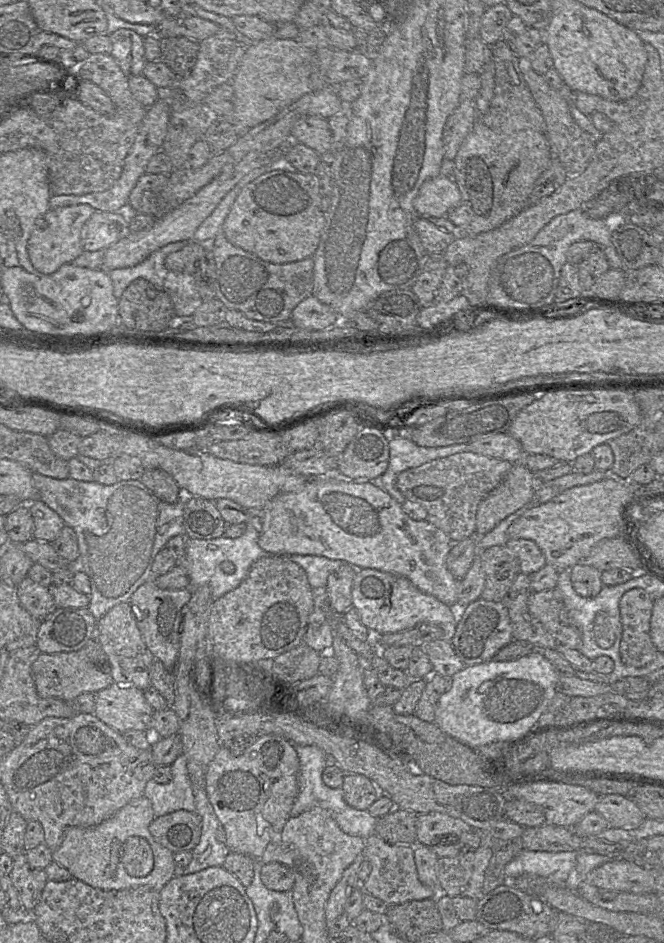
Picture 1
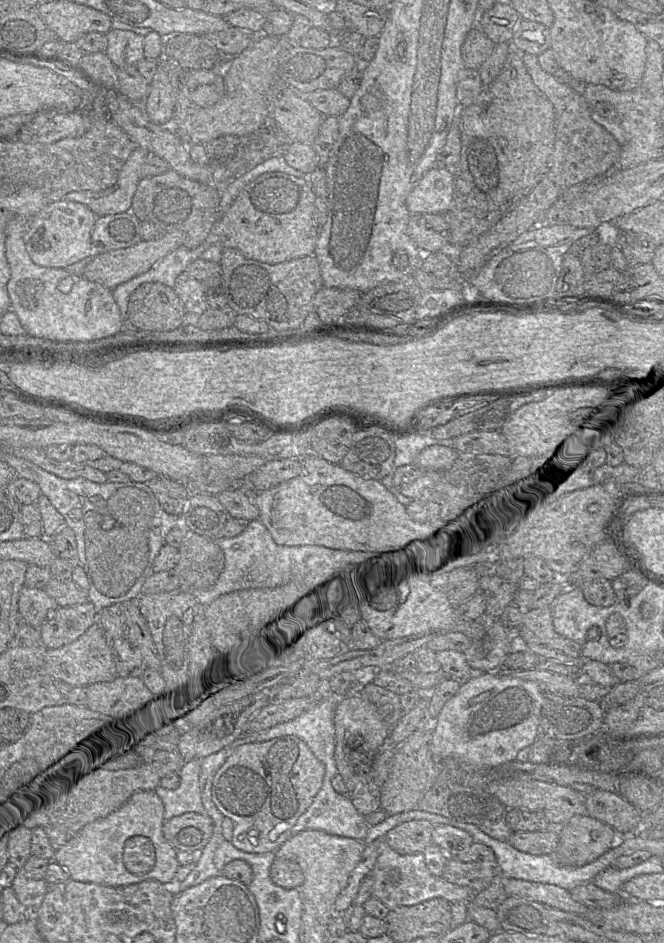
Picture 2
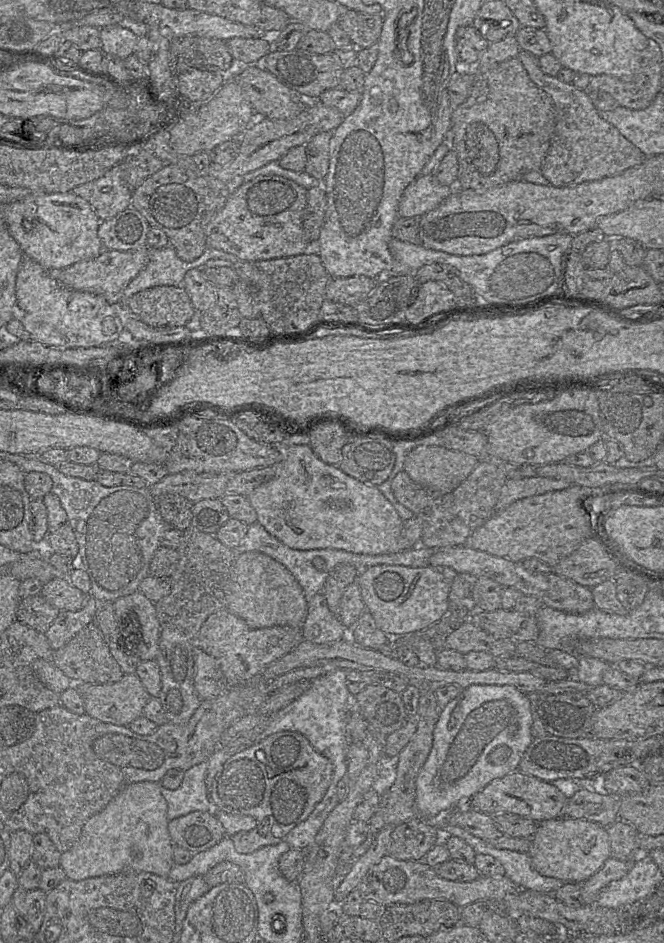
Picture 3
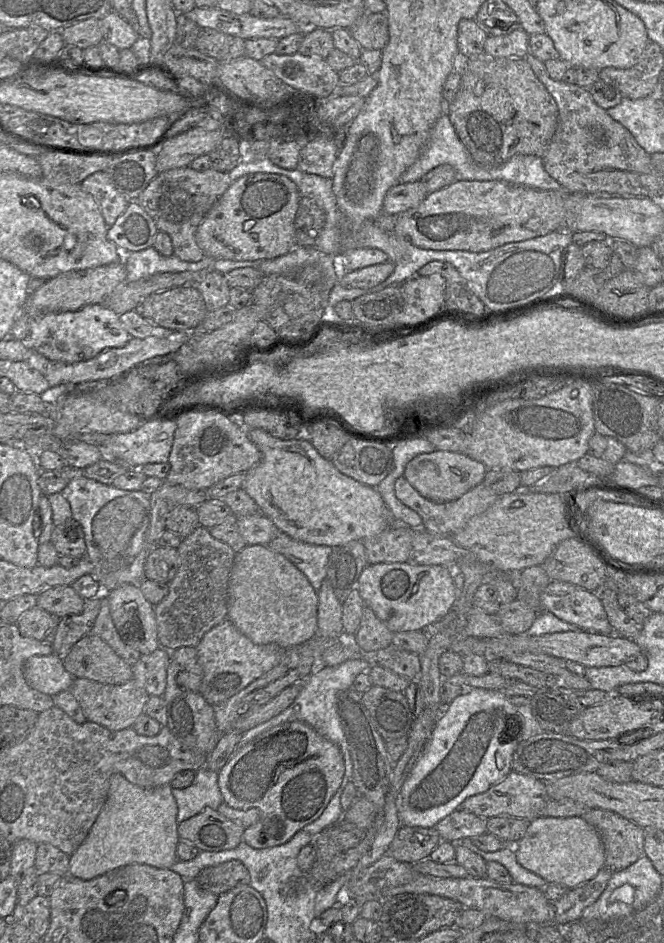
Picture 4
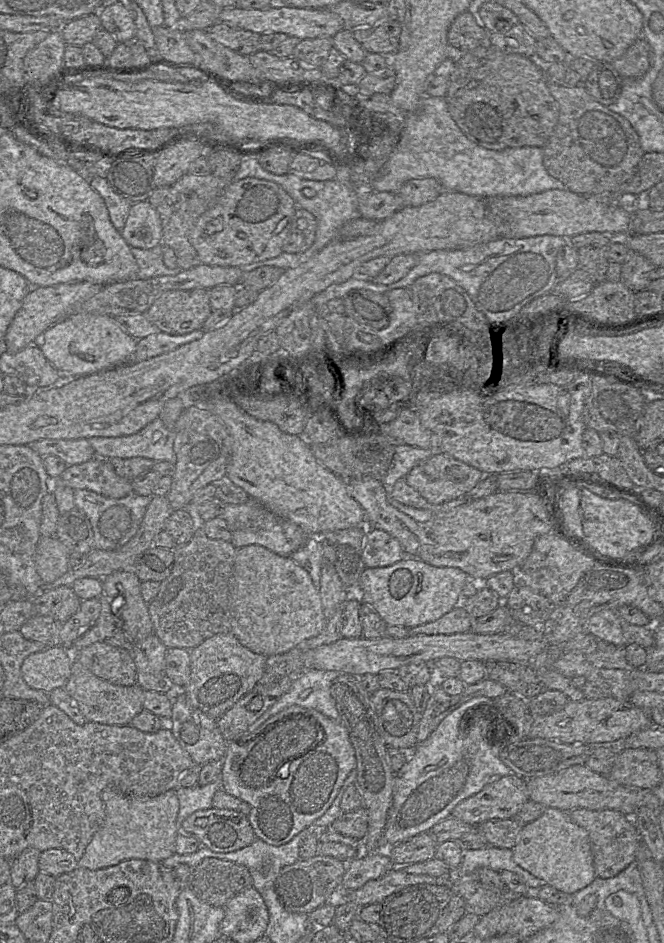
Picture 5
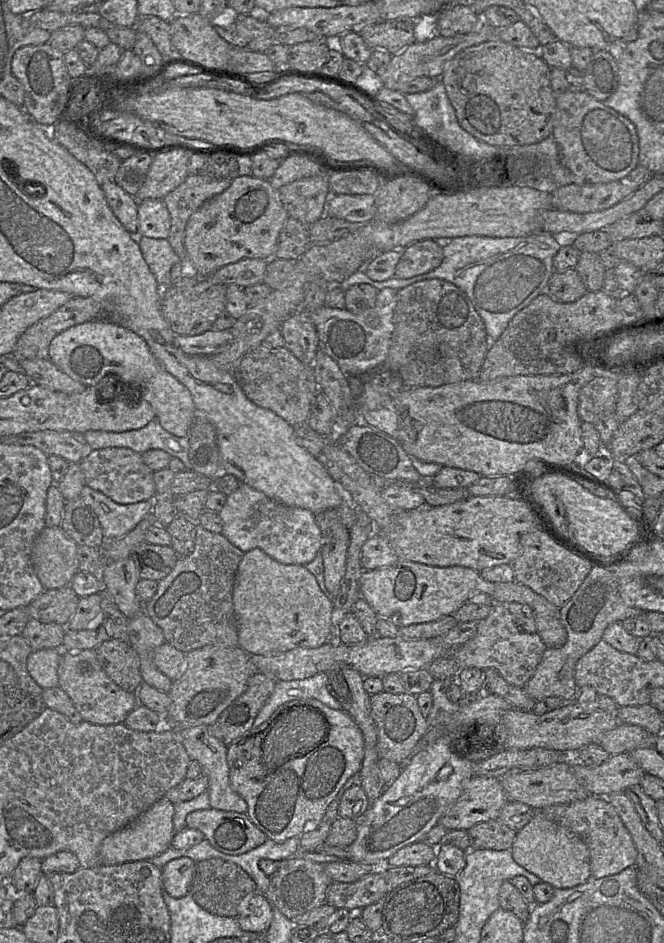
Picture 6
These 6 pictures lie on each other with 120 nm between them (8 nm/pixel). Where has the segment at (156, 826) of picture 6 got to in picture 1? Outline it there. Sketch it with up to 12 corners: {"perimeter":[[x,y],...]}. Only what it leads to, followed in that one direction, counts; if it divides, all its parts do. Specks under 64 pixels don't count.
{"perimeter":[[142,796],[69,828],[53,861],[110,891],[161,889],[174,854]]}

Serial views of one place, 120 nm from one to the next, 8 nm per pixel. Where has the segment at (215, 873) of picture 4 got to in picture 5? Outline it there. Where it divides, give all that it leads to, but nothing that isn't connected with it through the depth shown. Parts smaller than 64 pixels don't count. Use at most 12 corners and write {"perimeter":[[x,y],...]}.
{"perimeter":[[204,858],[190,868],[199,900],[224,908],[252,886],[248,869]]}

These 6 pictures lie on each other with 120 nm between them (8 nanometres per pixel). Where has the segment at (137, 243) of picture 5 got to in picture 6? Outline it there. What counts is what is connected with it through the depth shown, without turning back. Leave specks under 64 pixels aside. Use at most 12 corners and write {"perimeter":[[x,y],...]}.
{"perimeter":[[158,199],[138,203],[137,236],[167,239],[171,219]]}

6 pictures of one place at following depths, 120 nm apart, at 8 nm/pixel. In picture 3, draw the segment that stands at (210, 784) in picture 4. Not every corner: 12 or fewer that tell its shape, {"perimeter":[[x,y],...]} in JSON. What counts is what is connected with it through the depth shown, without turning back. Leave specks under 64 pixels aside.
{"perimeter":[[207,762],[184,772],[177,789],[161,786],[169,821],[212,812]]}

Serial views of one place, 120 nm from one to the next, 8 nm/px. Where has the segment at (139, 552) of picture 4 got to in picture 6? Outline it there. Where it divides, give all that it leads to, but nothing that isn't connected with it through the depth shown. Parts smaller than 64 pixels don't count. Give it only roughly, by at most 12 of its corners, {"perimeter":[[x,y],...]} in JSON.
{"perimeter":[[84,486],[80,498],[95,512],[105,540],[132,531],[153,500],[118,504]]}

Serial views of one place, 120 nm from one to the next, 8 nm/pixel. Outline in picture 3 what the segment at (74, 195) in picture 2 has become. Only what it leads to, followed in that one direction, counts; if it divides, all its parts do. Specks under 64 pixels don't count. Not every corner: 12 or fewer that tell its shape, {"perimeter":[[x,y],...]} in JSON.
{"perimeter":[[123,162],[74,187],[101,221],[131,205]]}

